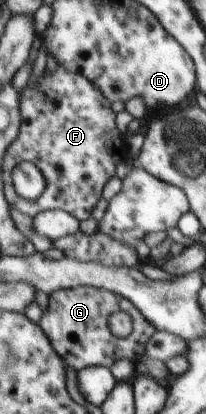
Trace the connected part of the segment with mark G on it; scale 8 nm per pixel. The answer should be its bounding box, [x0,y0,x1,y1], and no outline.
[38,286,157,372]

